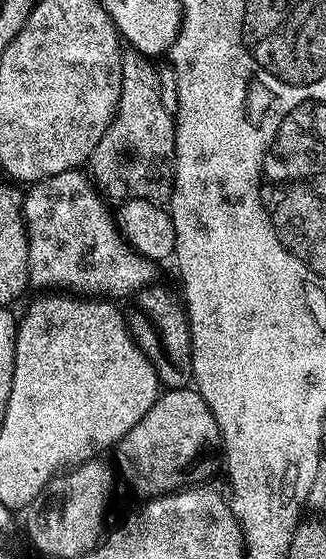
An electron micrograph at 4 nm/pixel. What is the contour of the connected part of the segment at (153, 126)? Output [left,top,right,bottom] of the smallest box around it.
[111,49,175,203]

